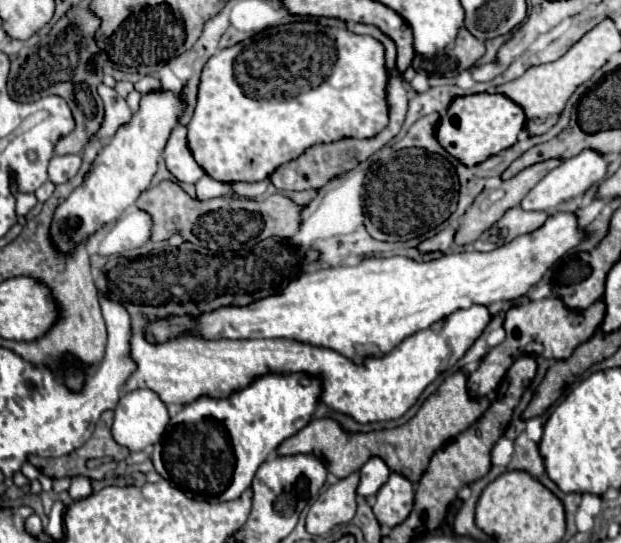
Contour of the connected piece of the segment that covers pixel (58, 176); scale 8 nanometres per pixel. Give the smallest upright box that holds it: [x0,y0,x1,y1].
[48,154,82,184]

